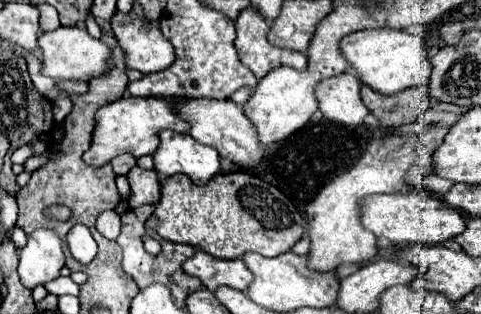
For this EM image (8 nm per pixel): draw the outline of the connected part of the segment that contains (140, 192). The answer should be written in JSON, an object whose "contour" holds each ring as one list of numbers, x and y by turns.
{"contour":[[139,166,131,168,127,174,131,184,131,198,129,208,137,208,143,204,157,204,159,202,159,180,155,170,143,170]]}

